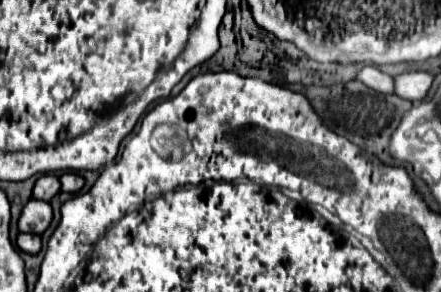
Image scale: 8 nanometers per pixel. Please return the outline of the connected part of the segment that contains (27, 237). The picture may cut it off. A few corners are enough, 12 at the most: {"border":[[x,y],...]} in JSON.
{"border":[[19,234],[17,246],[27,254],[41,250],[39,234]]}

